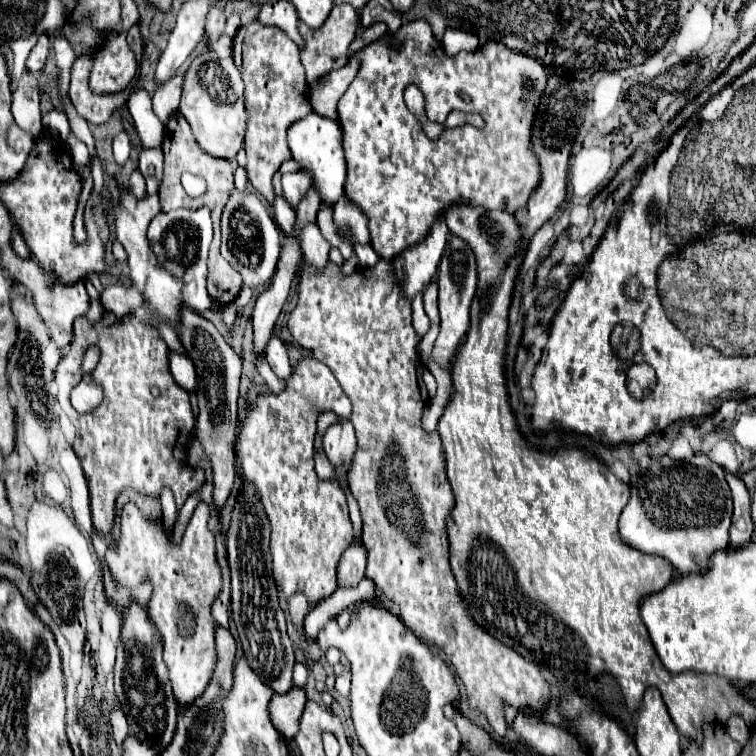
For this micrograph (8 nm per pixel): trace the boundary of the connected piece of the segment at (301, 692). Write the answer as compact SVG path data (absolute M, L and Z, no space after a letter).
M292 686L286 694L274 694L270 702L270 720L274 728L290 740L298 732L298 716L306 704L306 690Z

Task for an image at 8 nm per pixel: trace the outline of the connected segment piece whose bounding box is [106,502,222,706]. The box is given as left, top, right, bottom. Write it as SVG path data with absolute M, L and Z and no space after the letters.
M200 502L186 526L182 544L176 548L170 536L156 524L144 520L134 504L122 510L120 538L116 548L106 554L106 564L118 586L136 588L138 580L152 584L150 618L162 634L162 656L168 666L174 698L180 706L192 704L206 690L214 670L214 618L210 606L220 592L222 576L216 564L214 536L208 532L208 506Z

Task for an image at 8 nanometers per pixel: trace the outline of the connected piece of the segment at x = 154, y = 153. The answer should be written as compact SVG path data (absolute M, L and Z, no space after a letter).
M142 150L140 154L140 172L146 180L146 194L158 194L164 176L164 154L162 150Z

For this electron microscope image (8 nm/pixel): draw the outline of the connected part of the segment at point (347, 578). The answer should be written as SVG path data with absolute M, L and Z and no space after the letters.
M352 542L340 558L338 564L338 586L340 588L356 588L366 572L366 548L362 542Z

